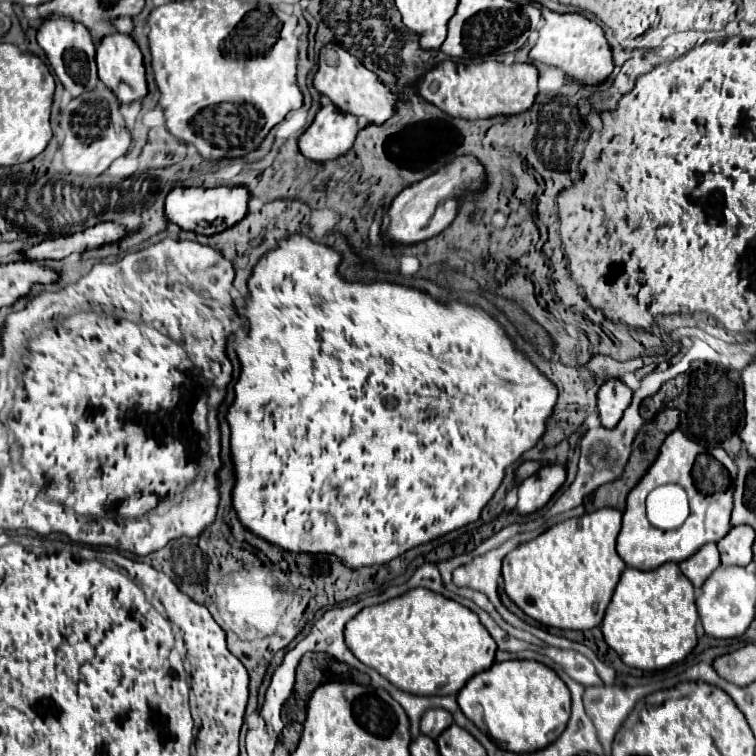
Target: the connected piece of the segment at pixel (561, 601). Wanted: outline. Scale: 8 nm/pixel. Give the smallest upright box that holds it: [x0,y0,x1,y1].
[502,507,626,631]

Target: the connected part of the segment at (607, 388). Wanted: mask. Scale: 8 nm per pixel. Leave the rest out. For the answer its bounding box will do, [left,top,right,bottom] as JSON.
[598,379,632,429]

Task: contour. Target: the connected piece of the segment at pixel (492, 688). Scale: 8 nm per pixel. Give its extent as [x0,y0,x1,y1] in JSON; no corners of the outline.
[456,661,570,755]

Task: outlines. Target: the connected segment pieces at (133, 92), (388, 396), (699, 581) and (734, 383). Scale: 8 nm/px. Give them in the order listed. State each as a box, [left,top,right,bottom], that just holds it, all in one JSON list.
[[96,33,148,105],[226,235,558,569],[680,543,720,589],[640,361,744,457]]

